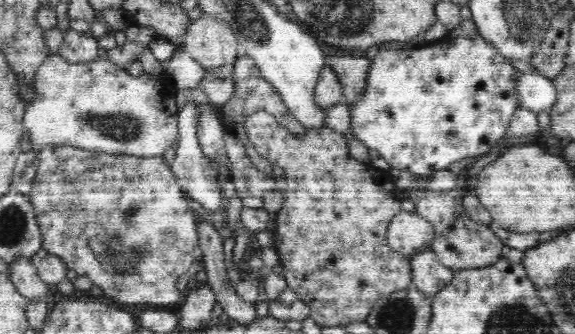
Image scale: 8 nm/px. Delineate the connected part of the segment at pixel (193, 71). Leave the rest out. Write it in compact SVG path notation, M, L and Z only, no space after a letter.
M176 50L165 63L165 74L173 86L177 89L193 89L198 87L207 72L198 61L185 50Z

